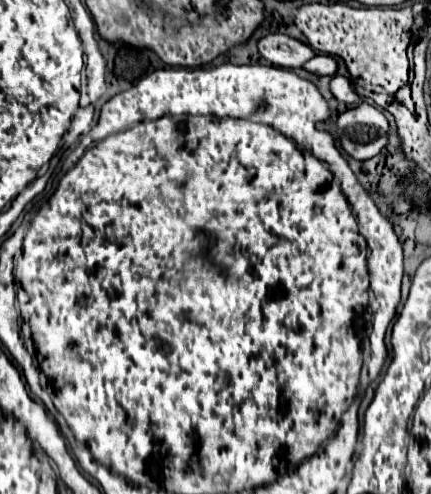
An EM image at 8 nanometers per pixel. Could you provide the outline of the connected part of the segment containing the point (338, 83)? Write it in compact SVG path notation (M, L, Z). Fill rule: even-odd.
M335 75L331 81L329 81L329 89L333 93L333 97L341 103L355 103L359 101L359 95L353 91L353 85L349 83L347 77L341 77L341 75Z

